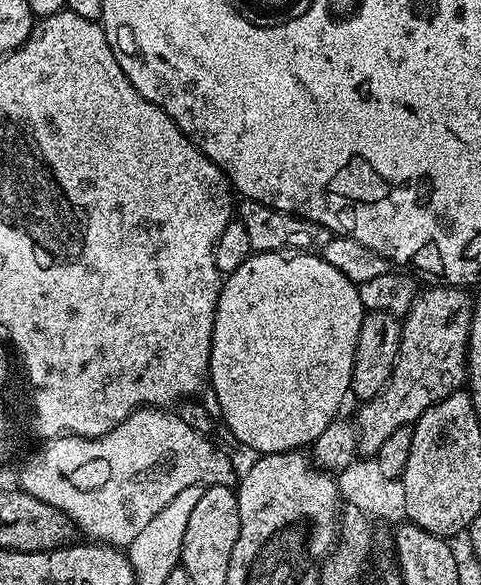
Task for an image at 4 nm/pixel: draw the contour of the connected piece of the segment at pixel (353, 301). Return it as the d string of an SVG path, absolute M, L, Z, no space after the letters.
M259 251L249 256L235 273L231 273L221 285L221 292L217 298L215 321L213 322L213 336L211 337L211 357L209 358L208 378L211 380L211 389L215 397L219 397L220 418L225 419L229 431L245 447L257 451L258 456L274 455L284 451L305 449L312 445L331 425L331 421L342 414L341 406L345 398L350 398L351 369L355 361L355 349L359 341L359 325L367 314L364 305L360 303L358 284L347 281L339 269L327 265L317 253L289 253L280 251Z

